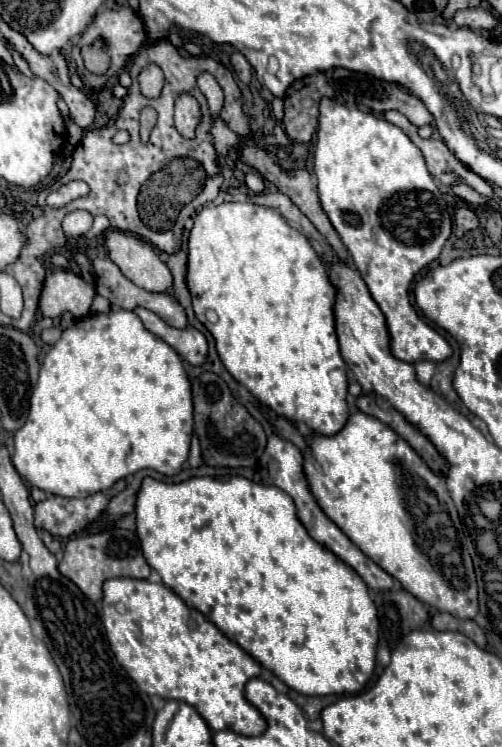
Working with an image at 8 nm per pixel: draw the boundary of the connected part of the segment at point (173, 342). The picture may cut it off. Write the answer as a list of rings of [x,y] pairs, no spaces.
[[[137,307],[135,313],[143,321],[143,325],[159,335],[163,341],[167,341],[171,347],[175,347],[191,365],[201,365],[207,355],[207,339],[199,331],[187,327],[187,329],[171,329],[167,323],[163,323],[155,313]]]

